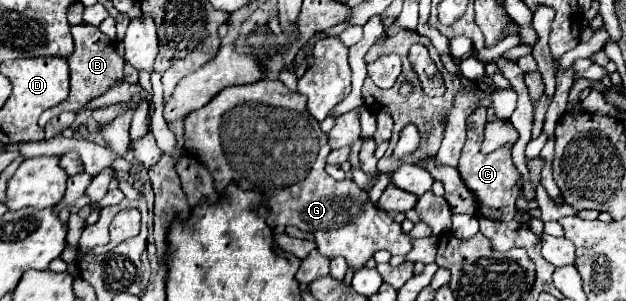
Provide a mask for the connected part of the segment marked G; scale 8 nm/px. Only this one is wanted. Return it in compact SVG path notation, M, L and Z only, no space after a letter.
M262 79L250 85L228 87L226 91L220 91L208 105L192 111L186 117L184 125L184 145L200 153L200 161L208 165L208 171L214 177L214 187L218 193L222 193L230 181L236 181L238 185L242 185L242 189L264 193L270 207L268 225L294 225L302 231L314 233L318 251L324 257L344 257L354 271L362 269L366 261L380 249L388 251L390 255L404 257L412 251L414 239L432 235L428 225L424 225L422 221L414 225L410 233L404 233L400 223L396 223L386 211L372 203L368 193L360 189L354 181L336 181L324 171L330 153L326 133L320 129L320 123L308 113L306 97L288 91L288 87L282 85L280 81Z

